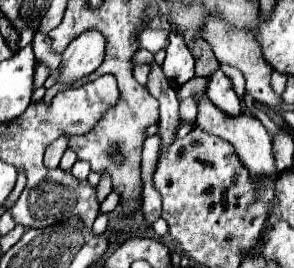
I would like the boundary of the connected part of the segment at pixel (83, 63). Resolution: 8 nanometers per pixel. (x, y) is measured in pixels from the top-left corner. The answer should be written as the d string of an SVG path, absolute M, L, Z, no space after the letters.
M83 32L63 52L57 82L75 84L95 72L105 56L105 38L99 32Z

